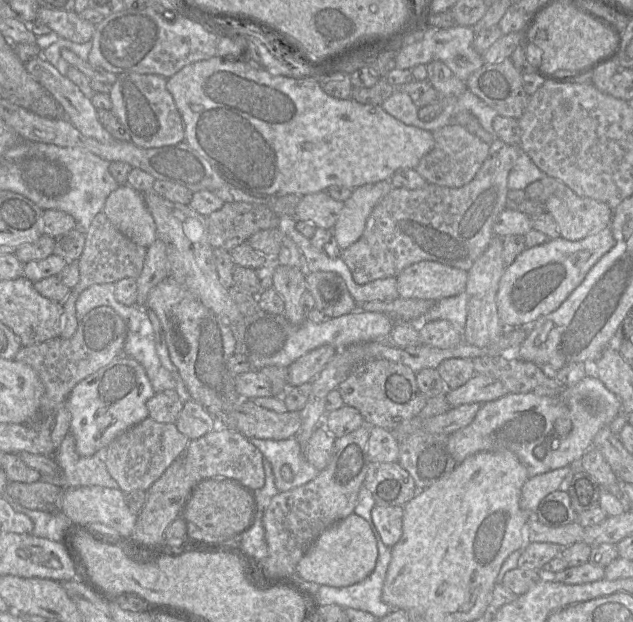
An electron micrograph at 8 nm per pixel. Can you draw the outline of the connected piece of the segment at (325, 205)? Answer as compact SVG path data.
M317 192L301 197L294 218L316 227L332 230L344 202L333 199L327 192Z

